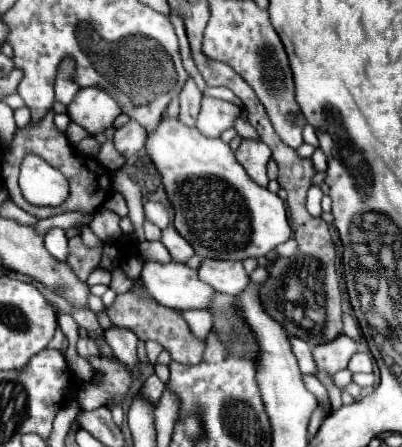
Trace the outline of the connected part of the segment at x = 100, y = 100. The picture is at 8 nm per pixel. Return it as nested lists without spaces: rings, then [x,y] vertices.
[[[80,88],[68,104],[68,116],[80,124],[90,136],[112,128],[120,106],[102,88]]]

